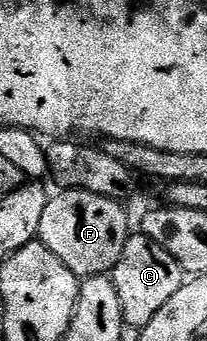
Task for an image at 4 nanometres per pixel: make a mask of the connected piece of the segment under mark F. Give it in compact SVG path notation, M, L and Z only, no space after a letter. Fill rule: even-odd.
M60 189L55 193L59 194L52 193L45 204L38 241L43 242L45 248L49 248L49 252L53 252L53 256L57 256L57 260L61 260L61 264L65 264L65 268L69 268L69 272L73 272L80 280L110 275L117 260L121 258L121 248L125 248L129 237L124 203L84 190Z

